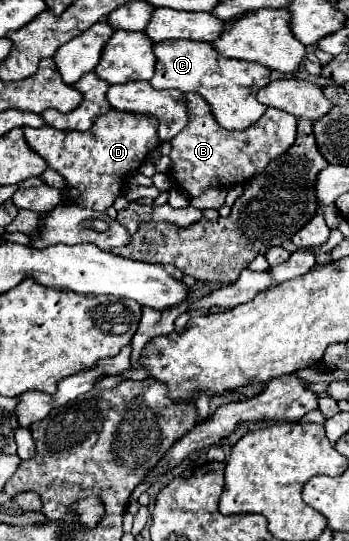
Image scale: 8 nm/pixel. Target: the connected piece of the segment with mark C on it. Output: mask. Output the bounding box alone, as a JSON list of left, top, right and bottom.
[149,40,271,130]

